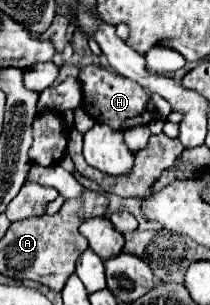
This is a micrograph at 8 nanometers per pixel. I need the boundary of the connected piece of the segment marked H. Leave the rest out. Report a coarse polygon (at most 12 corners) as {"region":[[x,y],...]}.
{"region":[[81,68],[83,108],[115,130],[165,120],[143,86]]}

